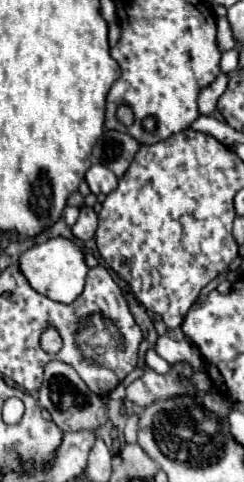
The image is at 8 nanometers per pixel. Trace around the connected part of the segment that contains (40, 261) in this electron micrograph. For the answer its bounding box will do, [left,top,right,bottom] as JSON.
[19,238,89,304]

